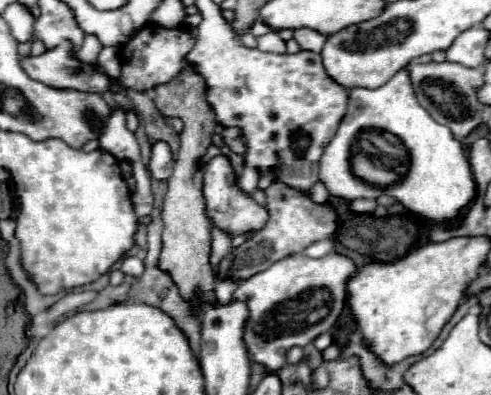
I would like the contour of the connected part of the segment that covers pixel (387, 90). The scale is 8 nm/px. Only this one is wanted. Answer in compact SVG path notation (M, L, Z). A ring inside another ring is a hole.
M400 70L380 88L374 88L374 90L372 88L352 88L350 90L346 114L344 114L334 138L328 142L328 146L322 154L320 180L326 184L326 188L330 190L332 196L340 196L346 200L378 198L382 194L394 196L410 212L414 212L430 222L452 222L462 212L462 206L468 206L470 198L474 198L474 180L472 180L470 164L464 156L462 144L458 140L454 140L454 136L450 134L450 130L446 126L436 124L426 110L418 108L418 100L412 90L408 70ZM356 154L364 154L374 166L388 168L388 170L396 172L400 178L390 186L374 186L374 184L360 180L352 170L352 158Z

